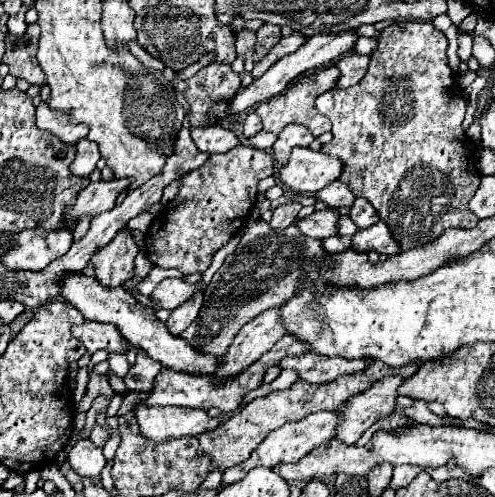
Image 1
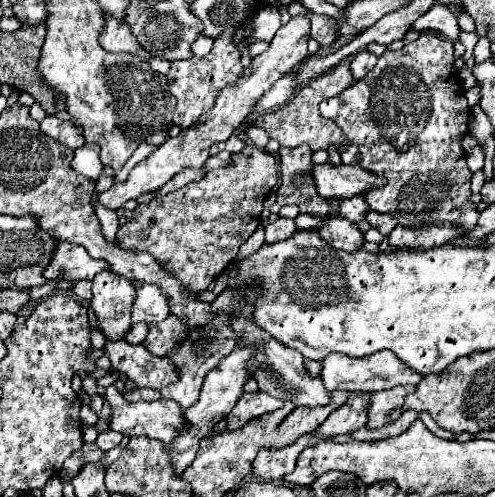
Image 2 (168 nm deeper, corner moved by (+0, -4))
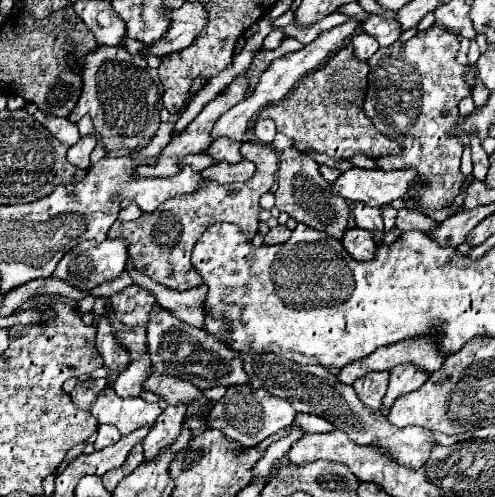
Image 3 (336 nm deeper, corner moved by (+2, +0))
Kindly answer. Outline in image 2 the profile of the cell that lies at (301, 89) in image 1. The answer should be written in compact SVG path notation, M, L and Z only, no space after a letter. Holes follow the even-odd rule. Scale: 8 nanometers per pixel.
M345 61L345 63L337 65L337 67L333 67L331 71L323 73L323 75L319 75L319 77L315 77L315 79L309 79L307 85L301 87L291 101L287 101L287 105L279 107L279 109L273 111L273 113L259 115L257 121L255 121L255 125L261 127L261 129L265 129L273 139L277 139L283 147L289 147L289 149L293 149L293 147L297 147L297 145L303 145L303 143L309 145L311 151L319 151L319 149L327 151L329 147L339 149L341 145L347 143L347 137L341 133L341 129L339 129L333 121L321 117L321 113L319 113L319 103L321 103L323 99L327 99L327 97L337 97L337 95L341 95L349 85L353 85L353 81L355 81L355 79L353 79L353 75L351 75L349 61Z

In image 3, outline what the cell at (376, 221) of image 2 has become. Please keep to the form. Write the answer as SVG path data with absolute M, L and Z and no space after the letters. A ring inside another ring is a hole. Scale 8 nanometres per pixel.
M399 209L397 211L397 219L395 219L395 229L399 229L401 233L403 231L429 231L433 229L435 221L419 211L409 211L409 209Z

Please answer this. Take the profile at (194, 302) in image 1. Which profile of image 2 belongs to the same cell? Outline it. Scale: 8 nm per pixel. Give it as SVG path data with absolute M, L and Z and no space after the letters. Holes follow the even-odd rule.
M169 315L165 321L161 321L159 325L151 325L147 339L143 341L143 345L157 357L165 357L171 349L175 349L181 341L181 337L185 335L185 331L189 331L183 321L179 321L177 317Z

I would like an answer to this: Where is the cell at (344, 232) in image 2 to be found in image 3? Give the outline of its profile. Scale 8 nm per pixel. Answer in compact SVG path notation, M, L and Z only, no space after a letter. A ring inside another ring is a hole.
M359 227L345 229L341 245L351 253L353 259L359 259L359 261L369 261L371 257L375 257L375 249L377 249L373 243L373 235Z

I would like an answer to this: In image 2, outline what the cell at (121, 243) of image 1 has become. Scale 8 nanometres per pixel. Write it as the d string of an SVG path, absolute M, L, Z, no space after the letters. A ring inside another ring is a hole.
M103 271L93 279L91 309L97 315L97 325L107 341L125 339L131 329L131 301L135 297L133 281Z

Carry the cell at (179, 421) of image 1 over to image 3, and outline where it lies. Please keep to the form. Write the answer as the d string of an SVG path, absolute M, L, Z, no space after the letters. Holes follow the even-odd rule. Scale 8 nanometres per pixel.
M105 387L91 413L99 423L115 425L121 435L129 435L135 429L153 425L157 419L157 403L147 403L141 397L119 397L113 387Z

